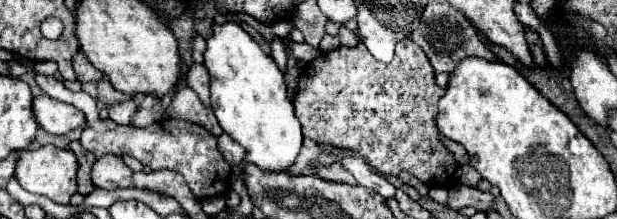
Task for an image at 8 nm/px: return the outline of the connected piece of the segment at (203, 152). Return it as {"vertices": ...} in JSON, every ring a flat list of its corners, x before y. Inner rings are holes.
{"vertices":[[36,73,36,83,42,87,42,91,58,101,66,101,72,103,74,107,78,107,80,111,86,113,88,123,82,131,80,143,86,151,94,153,96,157,102,157,106,153,114,153,114,155,130,155,134,159,138,159,142,165,150,167,150,169,170,169,180,173,186,179,186,185,190,187,190,191,194,193,196,199,204,199,204,197,214,197,214,195,224,195,230,187,230,175,232,175,232,167,230,163,224,161,222,153,218,151,216,139,212,137,212,133,208,133,202,125,194,123,194,121,186,121,186,119,164,119,158,121,150,127,130,127,130,125,116,125,110,119,100,119,100,113,96,109,96,99,92,99,86,91,70,91,66,89,60,81,56,81,50,75,38,75]]}

